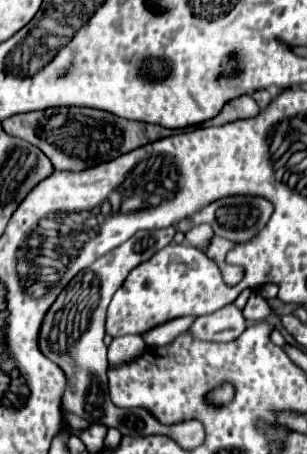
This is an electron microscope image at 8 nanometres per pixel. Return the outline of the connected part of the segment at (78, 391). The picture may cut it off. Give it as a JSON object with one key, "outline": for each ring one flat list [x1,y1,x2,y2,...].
{"outline":[[181,224,161,228,161,230,141,230,141,232,133,234,125,244,113,248,105,256,97,258,91,266,83,268,65,288,67,296,73,296,73,308,79,310,79,336,77,336,77,328,73,328,73,330,65,330,63,340,57,340,55,346,53,344,39,346,39,350,51,362,55,362,67,376,67,386,65,386,65,394,63,394,65,410,79,414,87,422,101,422,107,428,117,428,123,436,131,436,131,438,137,438,137,436,131,426,129,410,117,408,111,402,109,390,107,390,107,366,109,364,107,364,107,344,103,342,105,312,107,312,107,306,109,306,113,294,125,282,127,274,137,264,149,260,161,248,171,244,177,228,181,228]]}

